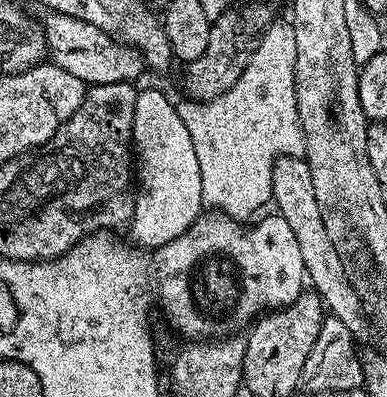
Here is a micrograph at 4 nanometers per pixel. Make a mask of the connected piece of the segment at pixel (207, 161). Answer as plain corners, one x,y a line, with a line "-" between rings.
279,22
271,23
270,27
265,29
262,33
262,39
258,41
258,45
256,46
256,50
252,54
252,58
248,62
248,66
245,68
245,70
240,74
240,78
236,82
236,86
232,86
232,90
228,90
224,94
220,94
220,98
216,98
215,100
208,100
205,102
186,102
186,105
181,105
180,108
180,115
182,117
182,121
184,122
184,126
186,127
186,135
188,137
188,144
189,147
192,149
192,160
193,163
196,165
196,167
200,170
200,186
202,187
202,203
205,205
207,209
210,210
217,210
220,212
223,212
226,216
230,216
234,220
241,220
243,222
249,221
251,217
250,215
253,214
253,212
261,213
263,209
262,207
265,206
265,204
269,205
271,203
274,191
272,190
272,170
274,169
274,162
275,160
279,159
279,157
285,158
287,156
296,156
301,157
305,150
305,136
302,133
301,128
301,122
300,122
300,114
297,113
297,102
296,102
296,87
295,87
295,65
296,65
296,41
295,41
295,35
293,33
293,26
290,22
284,22
284,24
278,24

